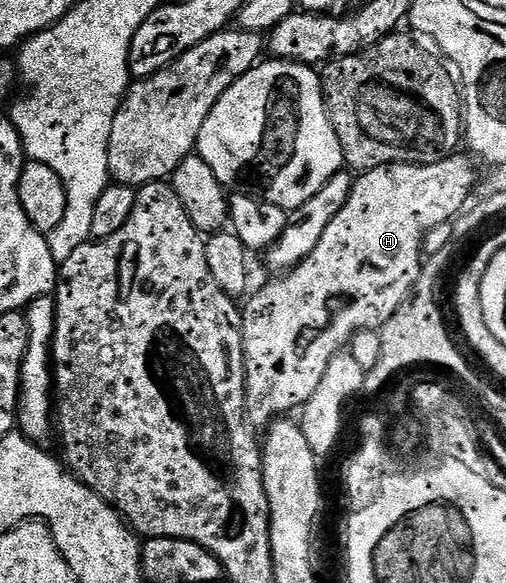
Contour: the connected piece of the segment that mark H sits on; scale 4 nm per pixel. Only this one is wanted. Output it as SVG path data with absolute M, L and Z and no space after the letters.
M454 153L438 163L389 163L386 167L376 167L370 171L362 171L354 178L351 197L347 197L347 205L343 205L343 209L339 209L339 214L335 216L335 221L331 221L331 225L327 225L323 237L319 237L319 245L315 245L315 249L311 249L311 253L298 267L292 267L290 271L273 277L277 279L271 280L266 287L259 288L257 292L254 290L248 296L248 299L250 298L249 304L244 304L241 316L241 332L243 333L243 349L245 350L245 405L249 421L254 428L268 428L278 417L288 416L293 413L289 411L303 406L305 402L308 404L318 394L316 391L320 389L321 382L324 379L326 382L331 371L331 364L334 362L332 359L340 351L342 354L348 348L353 334L356 331L376 331L380 329L399 309L399 305L405 303L406 299L413 294L413 288L416 287L417 279L421 276L423 266L422 247L425 235L435 229L437 225L443 225L444 222L457 219L456 215L464 209L465 202L469 199L469 190L476 183L477 175L473 172L472 165L461 156L461 153Z

